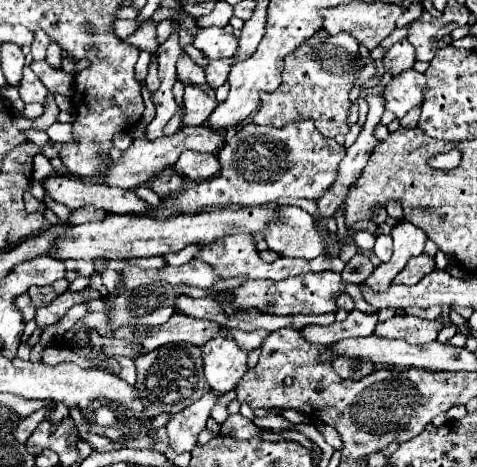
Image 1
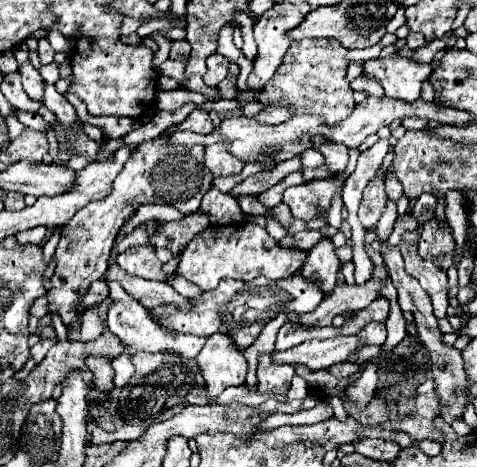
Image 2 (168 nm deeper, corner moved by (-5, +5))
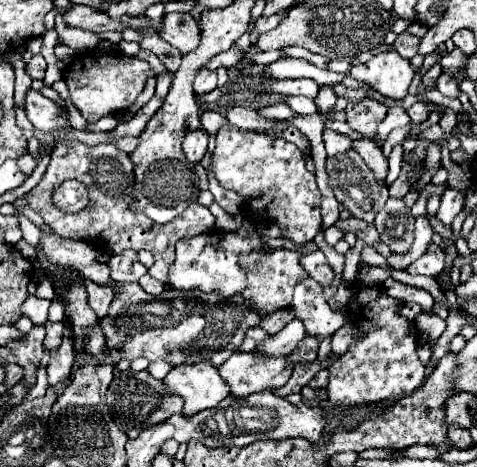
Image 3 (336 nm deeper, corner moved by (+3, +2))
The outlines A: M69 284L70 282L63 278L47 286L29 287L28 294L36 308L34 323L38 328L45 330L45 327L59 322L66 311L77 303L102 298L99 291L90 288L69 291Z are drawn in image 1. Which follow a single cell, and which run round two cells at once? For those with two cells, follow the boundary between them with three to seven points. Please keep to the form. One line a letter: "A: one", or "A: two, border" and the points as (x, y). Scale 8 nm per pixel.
A: two, border (68, 290), (59, 294), (46, 305), (36, 308)

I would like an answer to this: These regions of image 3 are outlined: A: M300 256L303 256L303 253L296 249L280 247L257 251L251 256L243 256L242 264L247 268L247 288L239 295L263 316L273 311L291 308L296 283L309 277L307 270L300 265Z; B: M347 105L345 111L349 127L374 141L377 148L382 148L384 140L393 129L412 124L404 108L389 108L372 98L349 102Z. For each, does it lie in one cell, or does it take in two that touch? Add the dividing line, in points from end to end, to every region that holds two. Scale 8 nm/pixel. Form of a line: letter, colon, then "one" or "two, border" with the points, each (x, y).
A: one
B: two, border (389, 108), (375, 125), (376, 136), (383, 141)

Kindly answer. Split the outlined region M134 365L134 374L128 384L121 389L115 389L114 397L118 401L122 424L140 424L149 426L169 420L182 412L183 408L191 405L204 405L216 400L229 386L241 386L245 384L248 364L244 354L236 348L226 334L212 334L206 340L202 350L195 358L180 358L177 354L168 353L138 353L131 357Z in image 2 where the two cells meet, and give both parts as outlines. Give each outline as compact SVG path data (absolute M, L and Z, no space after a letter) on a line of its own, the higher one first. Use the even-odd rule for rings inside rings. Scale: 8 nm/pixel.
M212 334L193 358L206 385L206 396L216 400L229 386L245 384L248 364L244 354L226 334Z
M138 353L131 357L131 361L134 365L132 378L124 388L114 391L122 424L149 426L169 420L186 406L211 403L206 396L200 369L193 358L180 358L177 354L168 353Z

